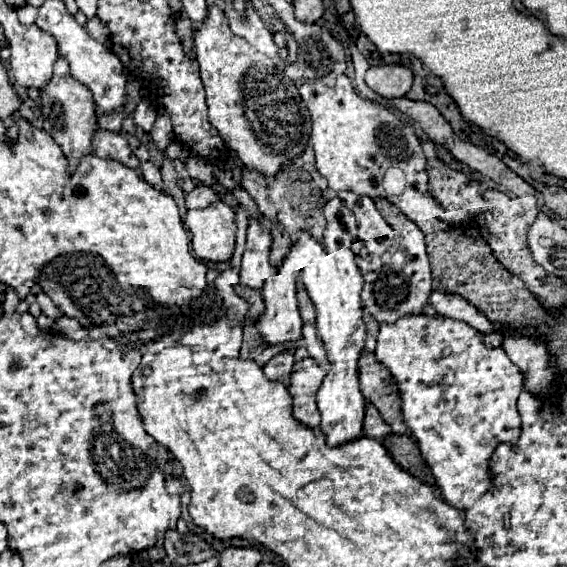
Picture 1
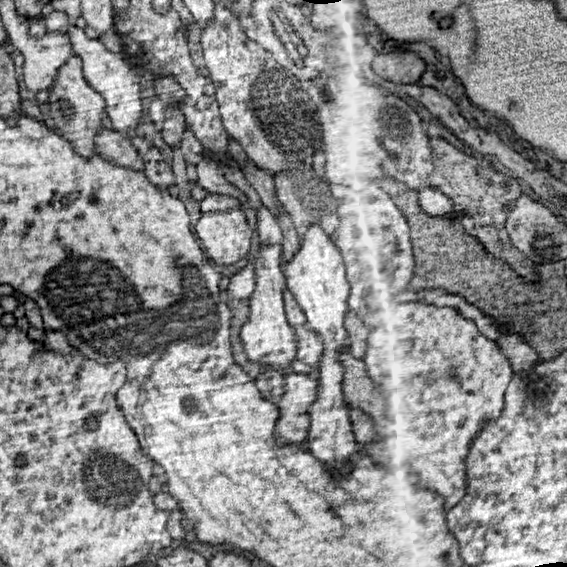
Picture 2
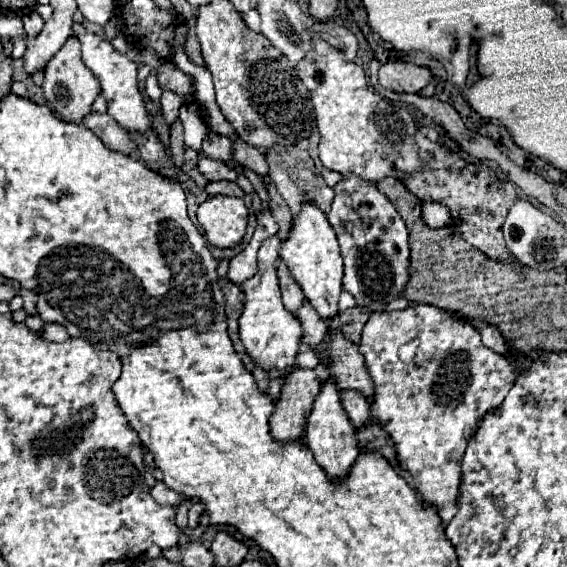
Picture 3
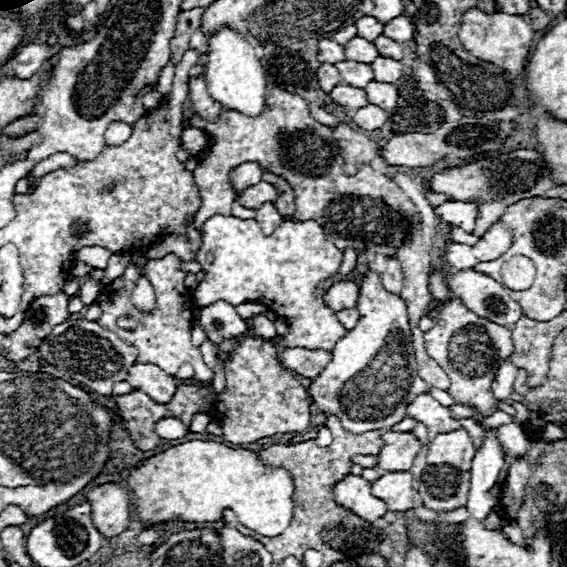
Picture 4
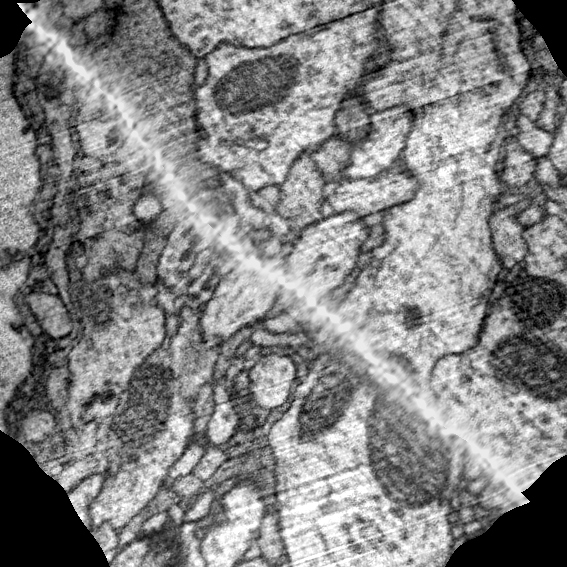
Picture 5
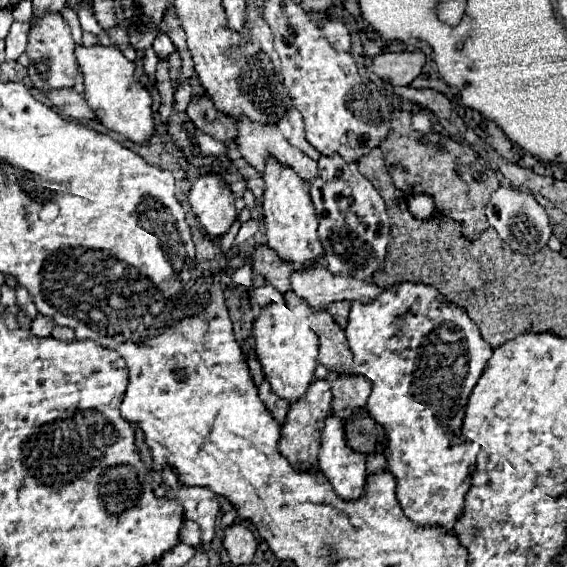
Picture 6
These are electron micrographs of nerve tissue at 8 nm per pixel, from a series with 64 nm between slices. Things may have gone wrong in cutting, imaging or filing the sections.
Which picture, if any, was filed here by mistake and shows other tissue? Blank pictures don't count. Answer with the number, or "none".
4

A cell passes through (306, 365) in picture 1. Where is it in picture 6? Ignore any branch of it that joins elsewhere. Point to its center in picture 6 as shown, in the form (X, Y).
(300, 443)

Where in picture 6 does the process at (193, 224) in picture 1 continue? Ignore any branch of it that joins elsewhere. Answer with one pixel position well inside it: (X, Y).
(211, 199)

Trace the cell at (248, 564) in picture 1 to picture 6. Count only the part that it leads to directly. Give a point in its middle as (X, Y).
(241, 545)

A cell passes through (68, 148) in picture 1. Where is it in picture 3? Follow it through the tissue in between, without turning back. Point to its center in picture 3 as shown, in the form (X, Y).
(70, 87)

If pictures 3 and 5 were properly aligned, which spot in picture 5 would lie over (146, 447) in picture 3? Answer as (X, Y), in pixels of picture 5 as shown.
(489, 291)

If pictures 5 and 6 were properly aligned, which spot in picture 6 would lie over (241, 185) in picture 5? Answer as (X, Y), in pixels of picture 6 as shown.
(367, 304)

